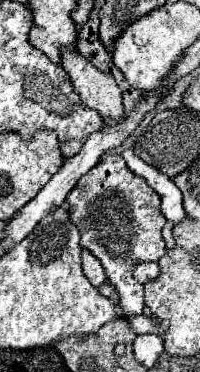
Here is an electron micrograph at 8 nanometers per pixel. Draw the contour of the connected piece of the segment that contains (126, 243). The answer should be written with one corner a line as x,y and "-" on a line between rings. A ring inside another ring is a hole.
110,153
74,185
66,203
70,221
82,235
82,247
102,263
110,283
118,289
124,313
142,313
144,287
134,279
134,267
144,261
158,261
166,253
162,239
166,217
162,217
158,193
126,169
122,155

